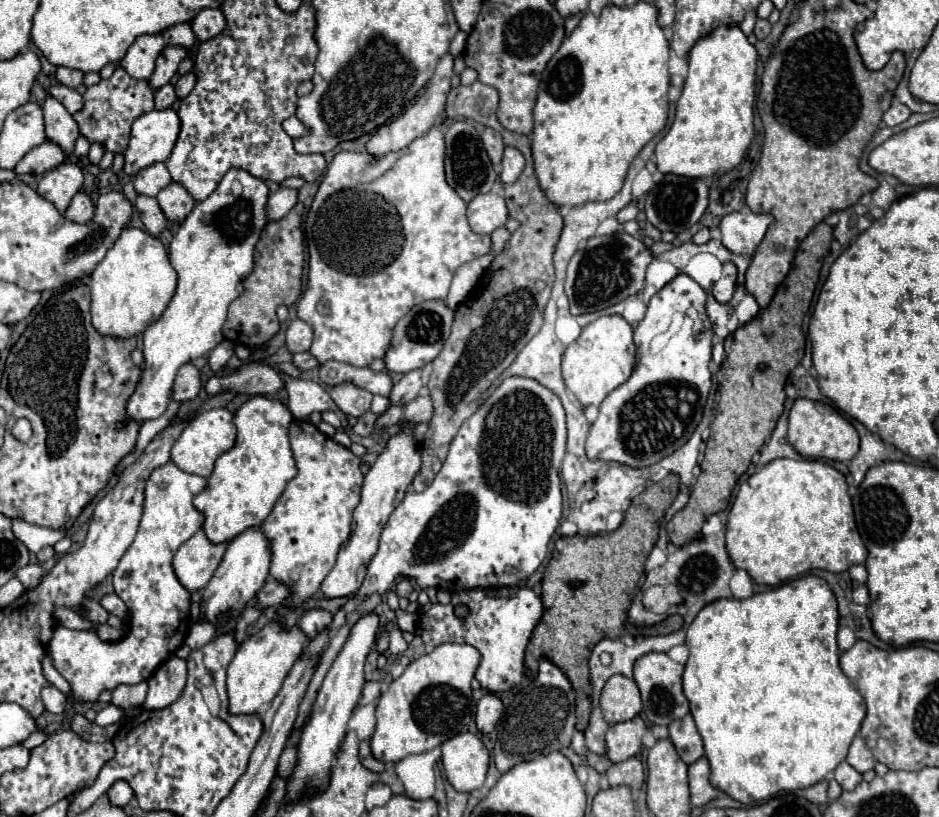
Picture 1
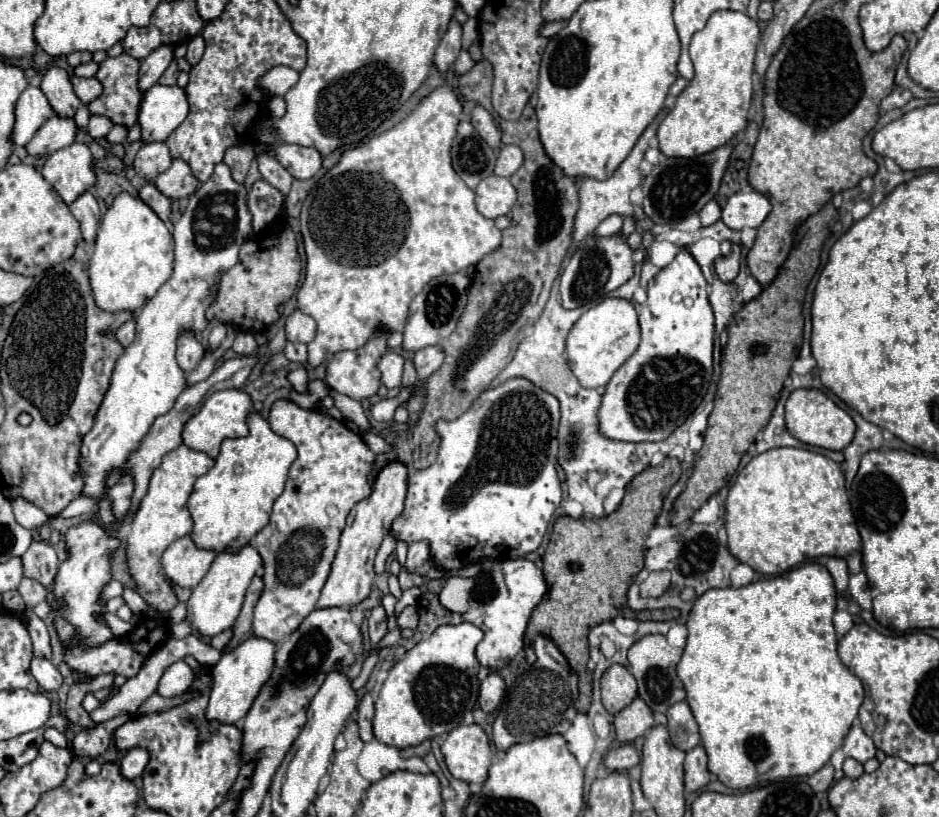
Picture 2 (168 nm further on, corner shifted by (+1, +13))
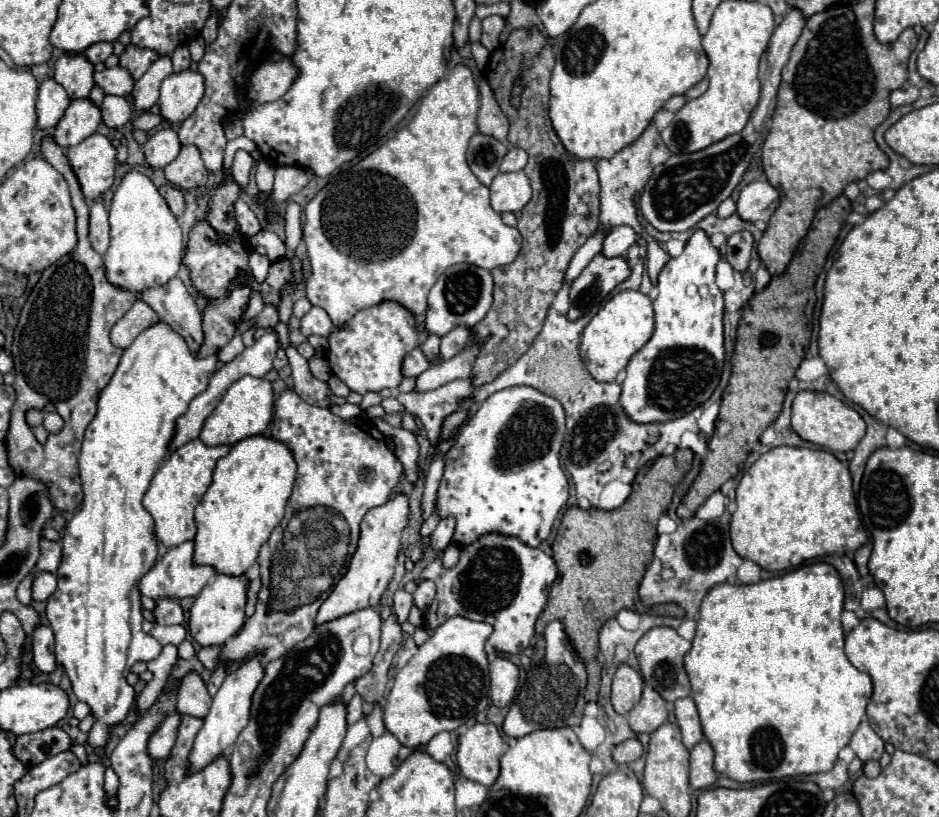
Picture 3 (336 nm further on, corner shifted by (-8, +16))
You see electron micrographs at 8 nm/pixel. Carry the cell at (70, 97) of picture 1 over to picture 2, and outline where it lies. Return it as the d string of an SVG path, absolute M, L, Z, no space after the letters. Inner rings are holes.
M71 77L71 85L75 87L75 95L79 95L79 101L85 103L85 105L91 103L95 97L99 97L101 91L103 91L101 83L95 77L91 77L91 79Z

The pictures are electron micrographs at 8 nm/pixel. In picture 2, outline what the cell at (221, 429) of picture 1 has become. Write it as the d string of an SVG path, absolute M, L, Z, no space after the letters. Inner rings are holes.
M225 389L225 391L217 391L213 393L205 403L203 407L199 409L199 413L195 413L183 427L183 443L187 447L191 447L193 451L201 451L201 453L207 453L211 459L217 457L219 453L219 445L223 439L227 437L245 437L249 433L247 429L247 415L251 413L253 405L251 405L251 399L247 393L239 391L239 389Z

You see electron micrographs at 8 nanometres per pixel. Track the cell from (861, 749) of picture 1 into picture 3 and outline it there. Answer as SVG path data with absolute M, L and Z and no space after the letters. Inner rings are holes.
M864 720L858 730L854 732L852 740L850 740L850 748L854 750L854 754L862 760L862 762L870 762L870 760L880 760L880 756L884 754L884 740L872 730L872 726Z

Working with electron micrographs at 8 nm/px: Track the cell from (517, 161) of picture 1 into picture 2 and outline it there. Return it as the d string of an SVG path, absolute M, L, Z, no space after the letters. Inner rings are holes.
M503 145L497 157L495 175L499 177L511 177L523 163L523 151L517 145Z

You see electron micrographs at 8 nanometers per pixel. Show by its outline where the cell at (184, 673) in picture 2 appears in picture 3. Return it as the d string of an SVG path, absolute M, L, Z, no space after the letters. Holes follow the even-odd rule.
M188 672L182 678L182 686L178 692L178 710L194 718L206 718L210 704L212 704L212 698L202 678L196 672Z

